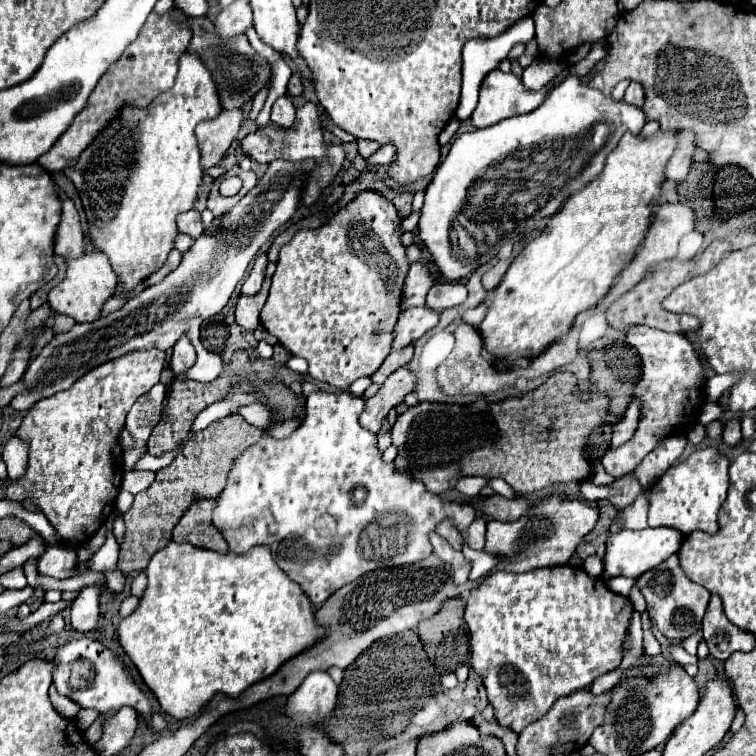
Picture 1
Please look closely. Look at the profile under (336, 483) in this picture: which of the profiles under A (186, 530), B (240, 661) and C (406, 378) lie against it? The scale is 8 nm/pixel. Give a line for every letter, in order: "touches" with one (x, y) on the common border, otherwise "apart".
A: touches (217, 528)
B: touches (279, 567)
C: touches (361, 424)

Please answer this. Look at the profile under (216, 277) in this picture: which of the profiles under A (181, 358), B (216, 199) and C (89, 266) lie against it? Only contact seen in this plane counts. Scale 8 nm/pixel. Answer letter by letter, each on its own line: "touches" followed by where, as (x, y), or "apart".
A: touches (194, 349)
B: touches (226, 211)
C: touches (88, 322)

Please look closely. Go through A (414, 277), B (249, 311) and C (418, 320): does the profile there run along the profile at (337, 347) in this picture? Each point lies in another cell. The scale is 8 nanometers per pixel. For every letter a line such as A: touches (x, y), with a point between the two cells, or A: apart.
A: touches (402, 288)
B: touches (264, 303)
C: touches (393, 330)

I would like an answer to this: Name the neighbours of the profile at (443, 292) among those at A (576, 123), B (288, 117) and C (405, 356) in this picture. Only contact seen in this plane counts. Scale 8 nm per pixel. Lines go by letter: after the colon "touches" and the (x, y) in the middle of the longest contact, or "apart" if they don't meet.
A: touches (449, 282)
B: apart
C: apart

